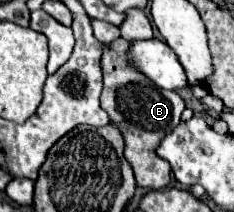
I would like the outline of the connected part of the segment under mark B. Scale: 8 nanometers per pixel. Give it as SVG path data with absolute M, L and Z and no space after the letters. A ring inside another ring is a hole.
M123 38L105 44L103 48L103 94L101 94L101 108L109 114L109 120L121 130L125 140L125 158L135 172L137 186L149 190L163 190L169 186L171 168L167 160L157 156L159 142L173 132L173 128L181 122L181 112L185 110L185 102L177 92L163 90L145 76L139 76L133 68L127 68L127 60L123 60L123 52L127 52L127 42Z

